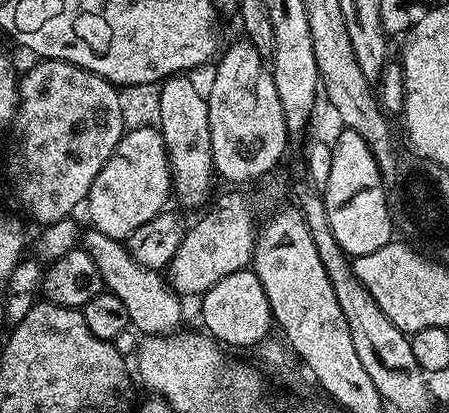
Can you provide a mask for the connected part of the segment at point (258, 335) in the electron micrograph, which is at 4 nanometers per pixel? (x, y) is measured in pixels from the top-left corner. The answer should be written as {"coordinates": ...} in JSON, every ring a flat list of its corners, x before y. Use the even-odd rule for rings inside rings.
{"coordinates":[[252,269,228,273,224,281,216,281,216,285,212,285,212,289,208,289,206,294,201,296,200,303,204,325,202,327,212,338,227,348,257,348,275,326,268,293,264,293,264,285,260,285,260,277]]}

